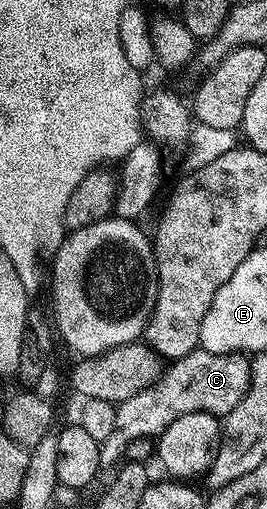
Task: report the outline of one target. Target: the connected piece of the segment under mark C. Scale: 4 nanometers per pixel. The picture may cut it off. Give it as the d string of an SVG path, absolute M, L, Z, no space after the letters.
M194 354L172 361L162 371L161 377L147 386L147 390L139 390L139 394L127 398L127 402L116 405L115 430L111 430L111 438L100 441L102 465L116 465L132 440L160 436L167 426L171 426L171 422L175 422L175 418L183 418L183 414L206 412L218 418L228 416L235 406L239 406L249 389L250 367L250 357L245 354Z

